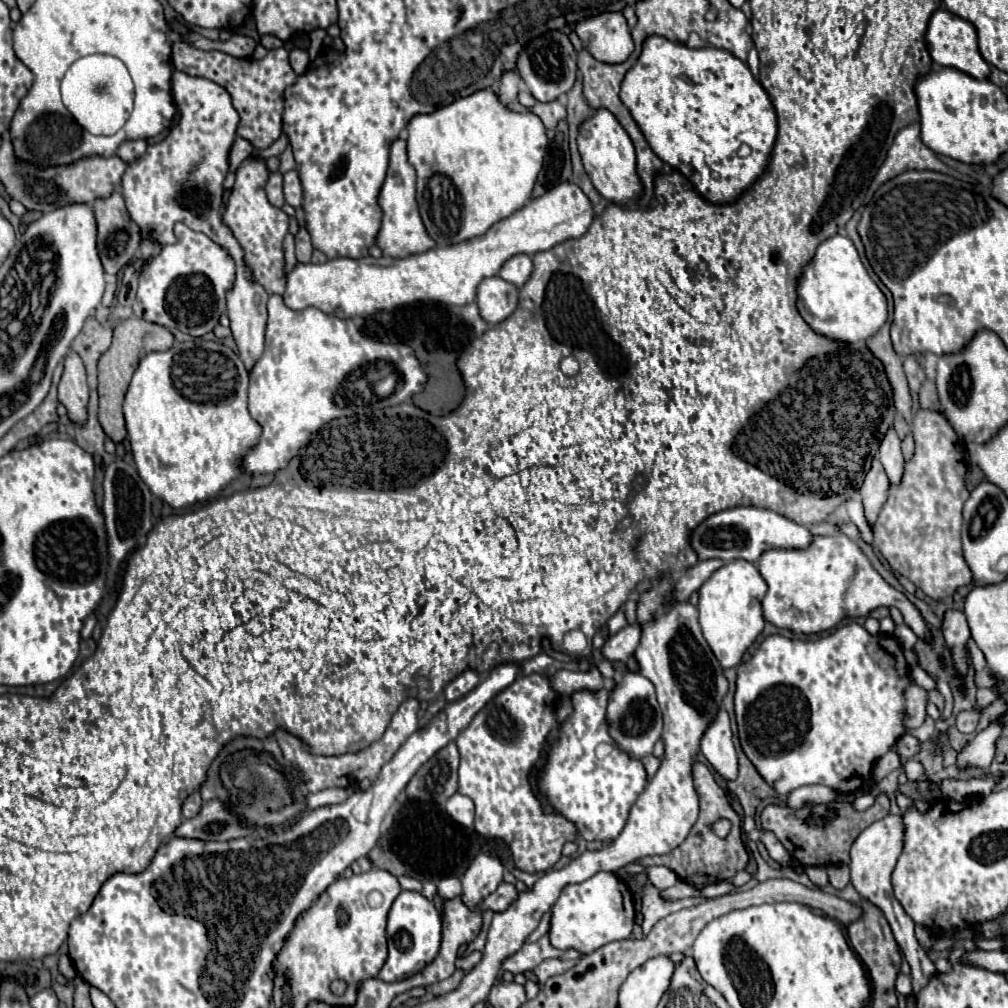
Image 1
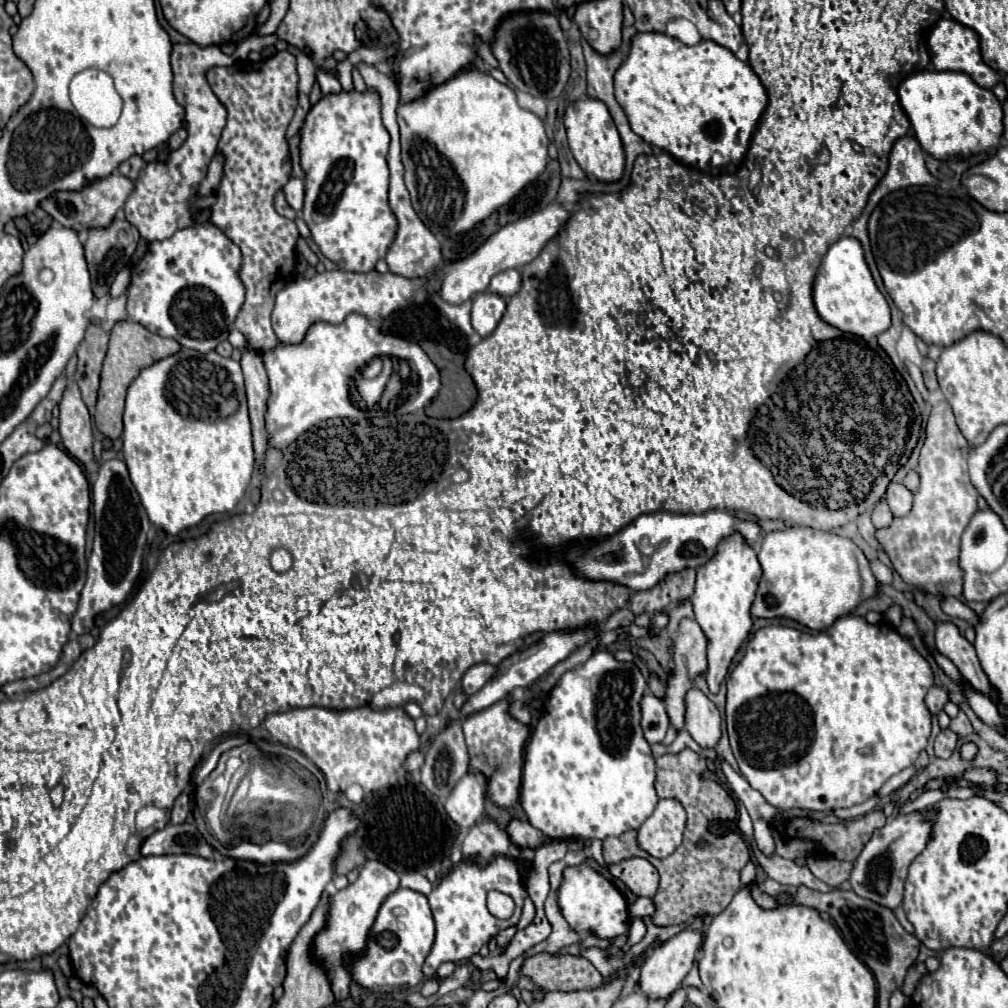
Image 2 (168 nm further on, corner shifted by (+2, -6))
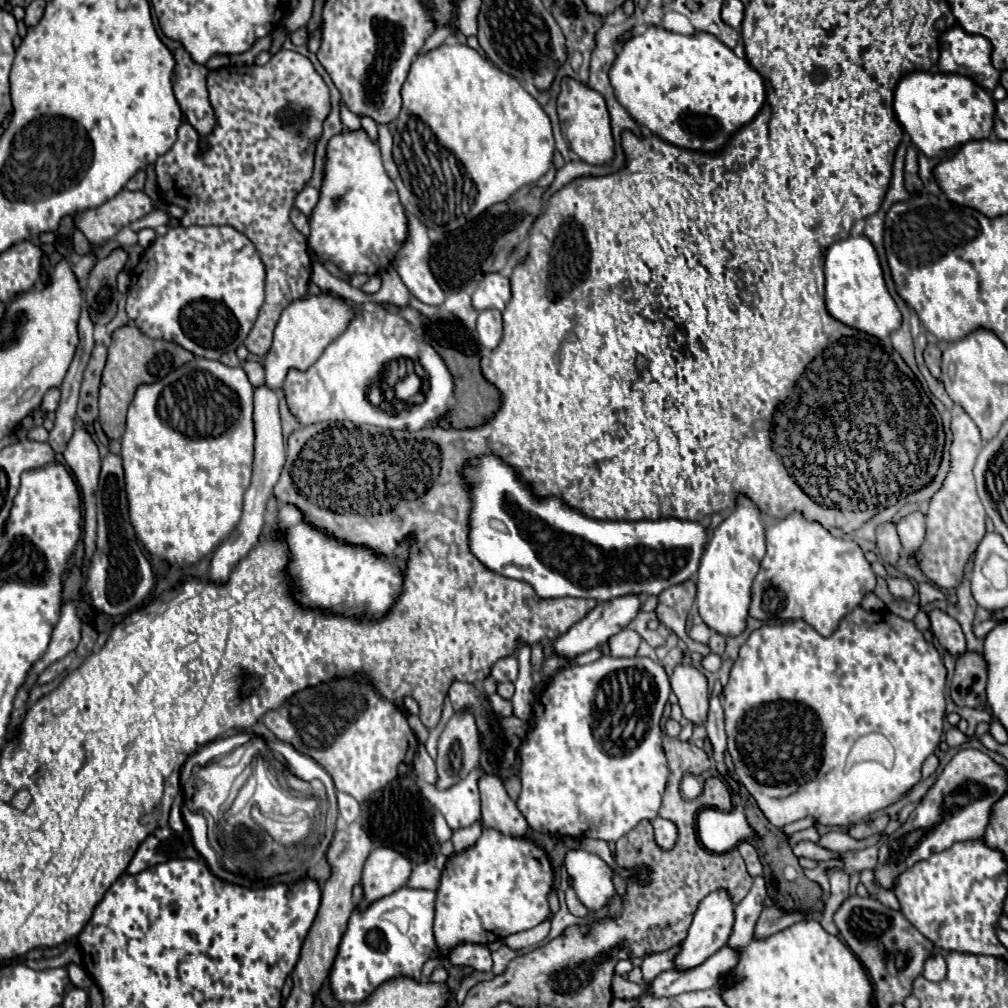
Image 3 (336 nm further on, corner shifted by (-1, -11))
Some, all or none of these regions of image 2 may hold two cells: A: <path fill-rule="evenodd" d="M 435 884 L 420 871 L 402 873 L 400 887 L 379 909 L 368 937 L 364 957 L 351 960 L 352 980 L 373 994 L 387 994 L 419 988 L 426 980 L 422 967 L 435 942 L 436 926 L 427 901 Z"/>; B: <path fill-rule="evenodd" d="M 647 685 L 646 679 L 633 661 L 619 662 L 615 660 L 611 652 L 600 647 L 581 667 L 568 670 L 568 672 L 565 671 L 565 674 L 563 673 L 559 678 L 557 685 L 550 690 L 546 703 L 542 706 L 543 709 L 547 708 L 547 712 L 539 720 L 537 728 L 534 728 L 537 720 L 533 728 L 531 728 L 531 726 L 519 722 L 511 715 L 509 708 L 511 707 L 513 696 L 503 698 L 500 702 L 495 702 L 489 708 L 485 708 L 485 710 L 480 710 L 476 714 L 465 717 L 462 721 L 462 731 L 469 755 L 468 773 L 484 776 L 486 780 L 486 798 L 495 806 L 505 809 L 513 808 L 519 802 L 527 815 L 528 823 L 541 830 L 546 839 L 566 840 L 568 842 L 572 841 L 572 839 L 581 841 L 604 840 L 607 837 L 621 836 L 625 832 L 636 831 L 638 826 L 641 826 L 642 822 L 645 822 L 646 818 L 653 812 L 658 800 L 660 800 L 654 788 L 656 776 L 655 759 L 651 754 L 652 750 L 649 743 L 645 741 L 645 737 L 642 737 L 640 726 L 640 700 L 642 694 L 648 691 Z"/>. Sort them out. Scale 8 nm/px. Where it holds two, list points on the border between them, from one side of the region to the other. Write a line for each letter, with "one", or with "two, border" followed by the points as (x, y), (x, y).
A: two, border (400, 887), (414, 889), (425, 897)
B: two, border (531, 728), (523, 755), (518, 801)

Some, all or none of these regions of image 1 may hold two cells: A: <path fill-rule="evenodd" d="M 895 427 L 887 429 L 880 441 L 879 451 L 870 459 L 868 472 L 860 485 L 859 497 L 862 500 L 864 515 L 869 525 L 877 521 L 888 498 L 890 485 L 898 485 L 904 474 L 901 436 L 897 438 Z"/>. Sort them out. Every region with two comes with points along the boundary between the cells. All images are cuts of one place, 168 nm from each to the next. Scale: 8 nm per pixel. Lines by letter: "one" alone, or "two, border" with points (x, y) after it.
A: two, border (877, 457), (884, 471), (890, 484)

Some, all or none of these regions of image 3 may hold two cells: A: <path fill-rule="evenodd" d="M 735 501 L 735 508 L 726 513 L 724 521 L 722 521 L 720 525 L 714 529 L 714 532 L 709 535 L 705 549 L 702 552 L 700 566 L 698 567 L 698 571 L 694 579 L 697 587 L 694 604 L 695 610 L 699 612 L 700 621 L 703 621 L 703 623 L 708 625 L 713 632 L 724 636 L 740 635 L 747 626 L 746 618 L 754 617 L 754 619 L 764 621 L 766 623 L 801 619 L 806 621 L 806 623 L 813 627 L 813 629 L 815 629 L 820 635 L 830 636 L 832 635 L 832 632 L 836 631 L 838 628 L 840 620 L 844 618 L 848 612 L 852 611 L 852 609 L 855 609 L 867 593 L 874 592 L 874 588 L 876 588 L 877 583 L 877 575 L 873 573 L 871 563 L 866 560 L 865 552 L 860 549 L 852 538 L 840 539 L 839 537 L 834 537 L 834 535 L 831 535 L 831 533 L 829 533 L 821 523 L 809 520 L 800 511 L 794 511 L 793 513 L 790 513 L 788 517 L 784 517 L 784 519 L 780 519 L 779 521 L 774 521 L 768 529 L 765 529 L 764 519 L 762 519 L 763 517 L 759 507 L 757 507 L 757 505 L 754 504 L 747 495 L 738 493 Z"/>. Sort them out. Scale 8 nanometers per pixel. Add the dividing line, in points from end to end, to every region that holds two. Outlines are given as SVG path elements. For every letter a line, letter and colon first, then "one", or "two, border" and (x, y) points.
A: two, border (765, 529), (765, 550), (750, 589), (750, 604), (747, 613), (749, 616)

